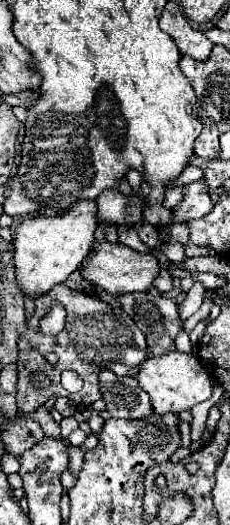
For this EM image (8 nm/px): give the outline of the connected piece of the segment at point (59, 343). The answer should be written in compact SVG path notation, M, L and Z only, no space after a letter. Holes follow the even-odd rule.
M56 284L42 300L36 304L36 314L50 312L50 308L60 302L66 308L66 326L58 336L42 336L38 330L30 332L30 328L18 338L18 410L20 412L34 412L40 404L44 404L50 396L66 396L70 398L76 408L88 408L96 400L102 398L98 376L102 370L112 370L116 376L136 376L140 364L148 358L148 346L144 334L138 330L134 320L126 316L126 312L118 306L110 306L98 298L92 298L82 292L74 292L64 284ZM56 356L58 362L48 362L46 358ZM64 370L74 370L84 380L84 388L78 394L70 394L62 390L60 374ZM32 372L46 372L52 380L50 388L38 390L32 386L30 374Z

